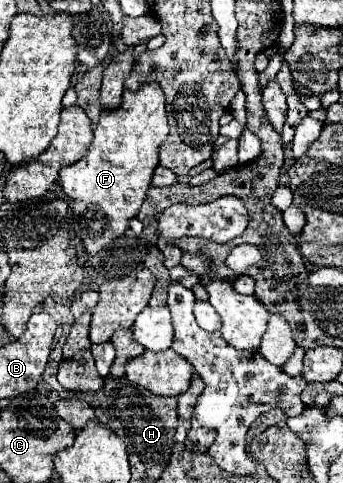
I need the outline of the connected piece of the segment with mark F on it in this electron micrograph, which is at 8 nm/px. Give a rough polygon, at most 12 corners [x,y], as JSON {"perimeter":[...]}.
{"perimeter":[[158,82],[60,170],[88,254],[122,236],[168,136]]}

